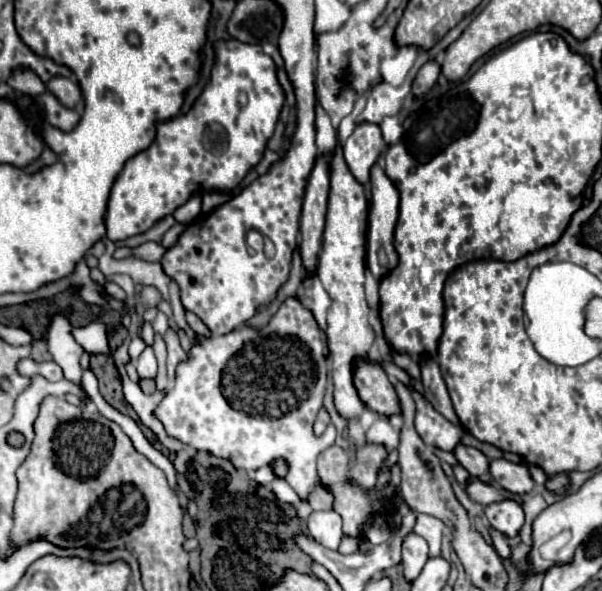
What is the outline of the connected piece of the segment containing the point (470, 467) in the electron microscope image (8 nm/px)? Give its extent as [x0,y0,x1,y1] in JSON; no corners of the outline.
[454,443,490,483]

